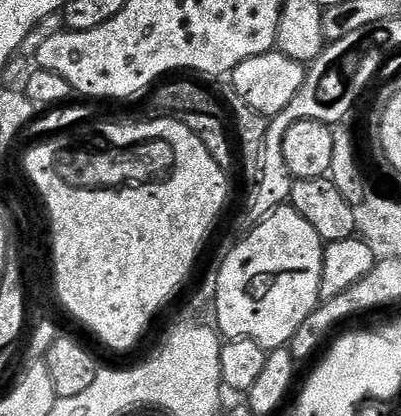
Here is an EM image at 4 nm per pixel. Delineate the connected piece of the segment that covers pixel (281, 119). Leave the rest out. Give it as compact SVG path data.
M335 41L328 44L318 58L321 63L316 60L308 64L303 85L299 89L299 93L295 93L295 97L291 97L291 105L287 105L287 109L283 109L278 115L269 119L265 148L261 154L261 178L256 180L254 186L257 188L253 191L253 204L249 207L249 215L243 216L237 223L238 232L252 231L274 209L288 204L294 178L283 161L283 137L287 137L287 129L291 129L291 125L295 125L299 121L307 121L305 115L321 115L319 122L329 124L329 111L333 111L333 107L329 107L329 103L325 103L325 99L321 99L321 95L325 95L325 91L329 91L329 79L325 79L325 71L329 71L329 63L333 63L333 59L341 59L341 55L345 55L345 43Z

